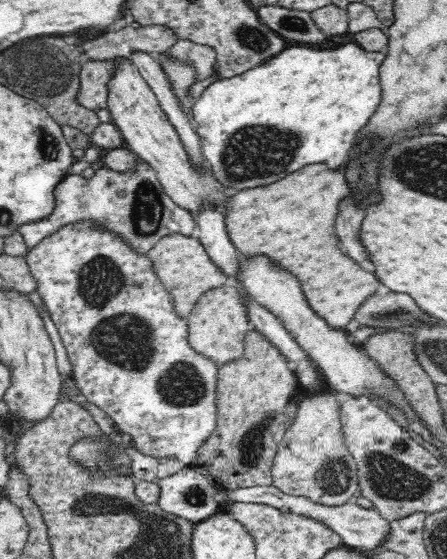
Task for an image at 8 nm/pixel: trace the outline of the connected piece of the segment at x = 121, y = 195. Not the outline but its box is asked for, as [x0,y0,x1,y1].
[18,157,196,256]

